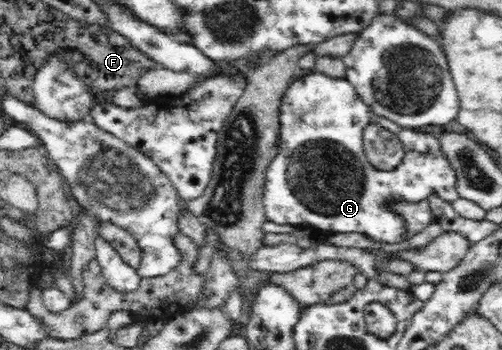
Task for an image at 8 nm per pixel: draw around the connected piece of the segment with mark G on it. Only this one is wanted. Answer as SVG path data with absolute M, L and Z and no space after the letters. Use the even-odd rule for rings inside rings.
M307 71L305 73L299 72L297 78L286 88L283 100L280 101L279 123L280 143L278 143L278 147L275 148L278 149L278 153L276 153L276 157L274 157L274 160L270 163L268 171L266 171L266 183L264 184L263 204L265 216L268 221L273 221L278 225L293 225L296 226L296 228L302 228L303 230L311 229L320 232L327 231L330 232L331 235L357 232L369 237L374 243L388 243L388 245L394 245L394 243L400 243L411 237L408 237L407 229L404 227L405 219L401 215L398 215L398 213L388 210L388 206L384 204L384 201L386 201L388 197L391 197L391 199L404 199L406 201L411 201L412 203L422 201L422 199L427 200L428 196L432 193L446 201L450 201L451 203L459 198L459 193L456 191L456 173L445 159L440 148L439 139L436 139L434 135L428 135L428 133L416 133L416 131L412 131L412 129L404 129L404 127L398 126L398 124L388 120L386 117L381 117L379 114L376 114L376 111L372 110L372 107L368 106L367 102L364 102L363 99L360 98L355 85L352 85L352 82L348 81L346 77L332 78L324 75L324 73L314 71ZM368 125L380 125L381 127L384 127L387 131L394 133L402 143L405 151L404 159L402 163L400 163L395 169L392 169L392 171L379 171L370 164L370 161L368 161L363 145L364 129L366 129Z

